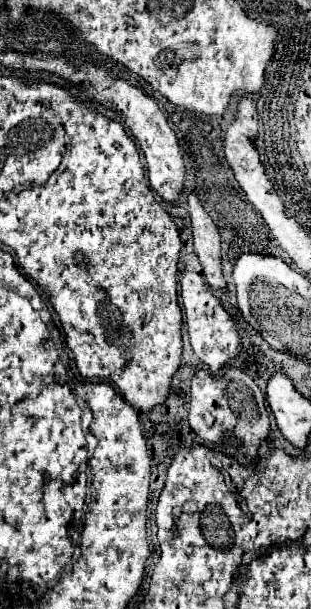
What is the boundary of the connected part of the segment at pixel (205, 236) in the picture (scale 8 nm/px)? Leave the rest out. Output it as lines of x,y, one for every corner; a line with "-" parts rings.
188,193
188,213
192,219
192,235
194,235
194,251
202,265
202,275
212,289
226,287
220,269
220,235
204,207
200,205
194,193

